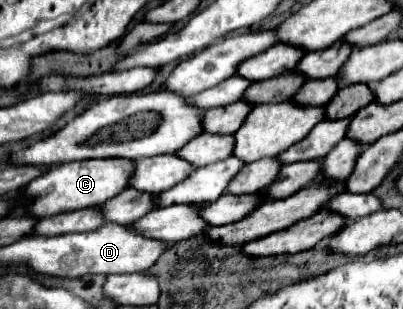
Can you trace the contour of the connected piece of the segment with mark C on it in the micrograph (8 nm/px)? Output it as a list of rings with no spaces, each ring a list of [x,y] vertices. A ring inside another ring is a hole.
[[[92,159],[92,161],[72,161],[52,167],[48,173],[40,175],[36,181],[26,185],[20,193],[28,193],[32,197],[32,205],[28,209],[20,209],[20,213],[30,213],[34,217],[50,217],[64,211],[76,211],[84,207],[100,207],[104,201],[116,197],[126,187],[130,187],[130,179],[134,175],[134,161],[130,159]]]

